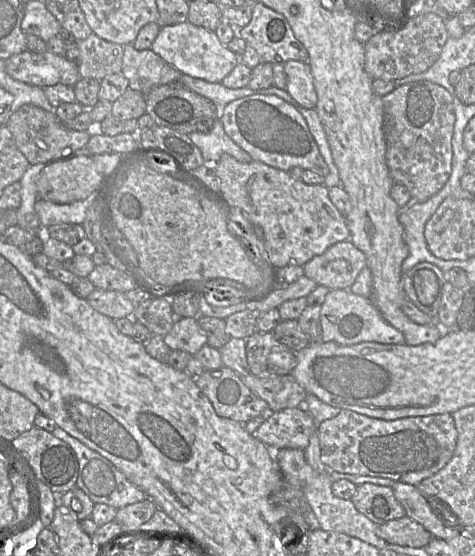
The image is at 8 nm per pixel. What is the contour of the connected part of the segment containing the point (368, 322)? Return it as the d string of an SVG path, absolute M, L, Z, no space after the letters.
M349 289L330 290L321 305L320 323L321 342L336 342L341 345L353 345L361 342L382 344L404 344L401 331L389 324L381 315L371 298L352 293Z

